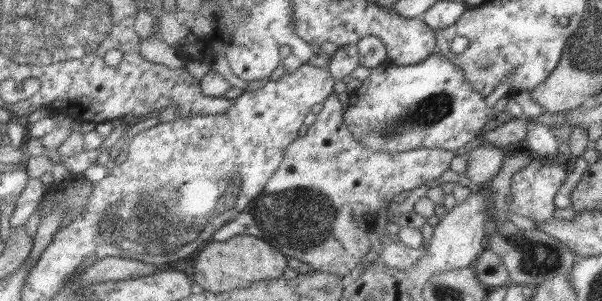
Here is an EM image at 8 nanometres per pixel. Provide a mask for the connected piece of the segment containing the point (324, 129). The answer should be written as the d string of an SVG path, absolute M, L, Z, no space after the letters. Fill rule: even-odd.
M333 92L327 96L327 100L319 115L317 115L315 123L308 127L309 130L302 138L296 140L296 142L288 148L286 160L282 162L282 166L278 168L278 171L274 174L274 178L270 180L270 184L267 184L265 191L250 204L250 207L247 208L237 220L233 220L233 222L228 223L226 227L221 228L221 230L214 235L213 240L226 242L238 235L257 236L283 252L289 259L298 259L315 271L327 272L347 279L351 270L355 268L355 265L370 252L371 244L369 244L367 234L369 234L369 230L371 230L371 226L373 226L373 222L375 222L375 214L377 214L377 210L381 208L381 204L384 202L391 203L391 200L399 195L399 193L409 192L414 189L417 190L421 185L438 179L442 175L442 172L448 169L449 161L455 154L454 151L446 151L440 148L418 148L403 152L374 151L373 149L367 148L367 145L358 143L354 134L350 131L350 128L347 128L346 122L343 120L343 112L346 111L346 108L347 103L341 104L337 99L336 93Z

